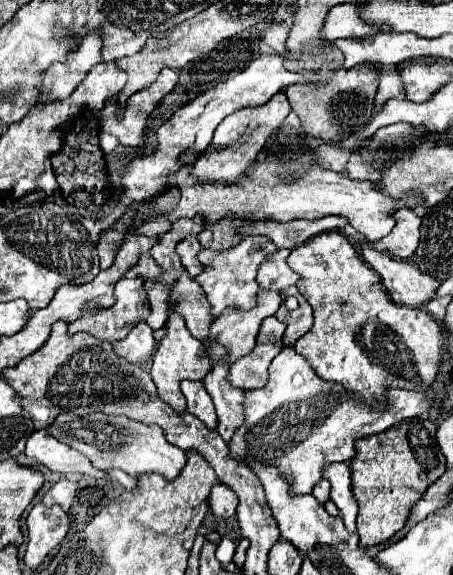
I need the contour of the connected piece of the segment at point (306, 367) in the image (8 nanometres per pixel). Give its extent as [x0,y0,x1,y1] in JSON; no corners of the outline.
[228,347,434,493]

